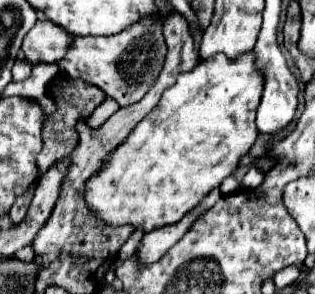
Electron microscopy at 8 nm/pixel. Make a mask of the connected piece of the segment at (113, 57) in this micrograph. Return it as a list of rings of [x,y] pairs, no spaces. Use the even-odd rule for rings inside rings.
[[[148,17],[118,35],[110,37],[76,37],[66,57],[58,63],[60,71],[72,79],[82,79],[100,87],[120,107],[138,103],[154,79],[160,75],[166,57],[166,43],[162,35],[162,21]]]

